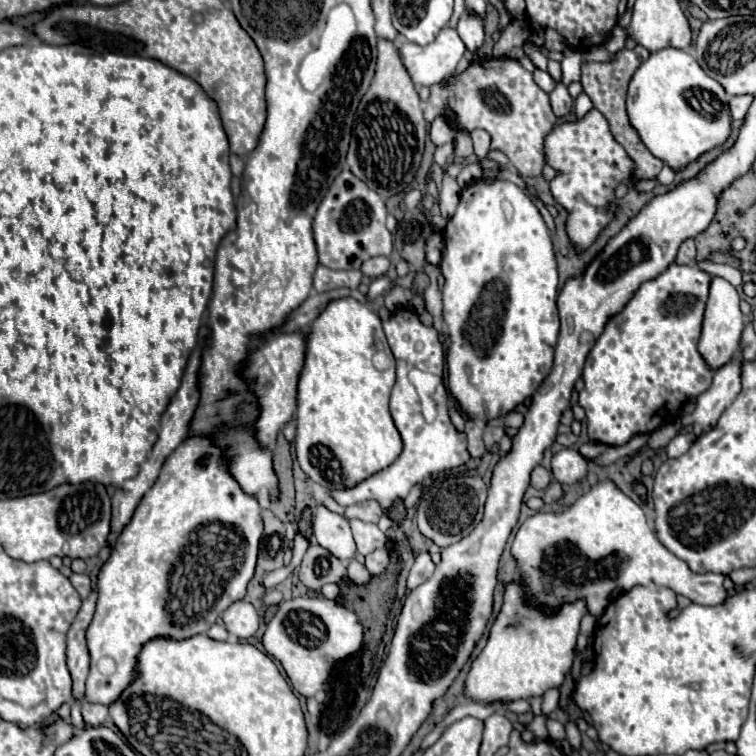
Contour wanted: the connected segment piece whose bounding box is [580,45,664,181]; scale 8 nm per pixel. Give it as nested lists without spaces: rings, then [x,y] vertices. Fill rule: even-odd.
[[[636,45],[634,49],[620,49],[614,53],[614,59],[612,61],[606,61],[606,63],[582,63],[582,89],[584,93],[590,97],[590,101],[594,103],[594,109],[598,109],[608,125],[610,125],[610,133],[612,137],[624,147],[624,151],[628,153],[628,157],[634,161],[634,177],[638,181],[642,179],[656,179],[656,175],[660,173],[660,169],[664,167],[662,161],[656,161],[656,157],[652,157],[648,153],[648,149],[644,149],[638,133],[632,129],[630,121],[628,121],[628,115],[626,115],[626,89],[628,89],[628,81],[630,77],[634,75],[634,71],[640,67],[642,61],[646,61],[650,55],[650,51],[642,45]]]

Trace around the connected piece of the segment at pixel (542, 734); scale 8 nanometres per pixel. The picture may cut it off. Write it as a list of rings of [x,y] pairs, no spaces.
[[[542,715],[534,717],[534,719],[532,719],[532,723],[528,725],[528,729],[530,729],[530,731],[536,735],[536,739],[538,739],[538,741],[548,739],[548,731],[546,731],[546,719],[544,719]]]

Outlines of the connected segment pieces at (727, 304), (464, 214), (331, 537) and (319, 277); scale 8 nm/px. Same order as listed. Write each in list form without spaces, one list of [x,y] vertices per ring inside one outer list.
[[[714,277],[712,285],[710,285],[710,299],[706,303],[702,337],[700,337],[700,343],[698,343],[698,351],[712,371],[724,367],[740,347],[740,335],[742,335],[742,329],[744,329],[744,319],[742,319],[738,303],[740,303],[740,297],[738,297],[736,289],[728,281],[722,281],[722,279]]]
[[[480,179],[476,183],[466,185],[460,193],[460,205],[444,229],[444,255],[442,255],[440,269],[444,275],[442,321],[448,327],[448,337],[450,337],[450,345],[446,349],[450,393],[454,397],[460,413],[464,413],[468,419],[488,423],[490,419],[506,417],[510,411],[514,411],[520,403],[524,403],[528,397],[532,397],[540,389],[542,381],[546,379],[546,375],[552,369],[552,355],[554,355],[554,347],[556,347],[558,333],[560,333],[560,321],[558,321],[558,307],[556,307],[558,269],[556,269],[556,257],[554,257],[550,231],[548,231],[540,211],[534,207],[530,197],[518,185],[514,185],[512,181],[484,181],[484,179]]]
[[[316,505],[312,511],[312,531],[314,539],[338,559],[346,561],[354,557],[356,545],[344,515],[332,513],[324,505]]]
[[[318,265],[316,273],[314,273],[314,289],[318,293],[340,289],[340,287],[348,287],[354,291],[354,289],[358,289],[360,281],[362,281],[362,273],[358,269],[334,271],[334,269],[328,269],[324,265]]]

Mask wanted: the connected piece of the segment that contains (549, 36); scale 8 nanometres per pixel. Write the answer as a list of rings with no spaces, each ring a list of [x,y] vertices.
[[[548,29],[548,33],[546,33],[546,49],[550,49],[550,51],[562,51],[564,47],[566,47],[564,37],[558,31]]]

